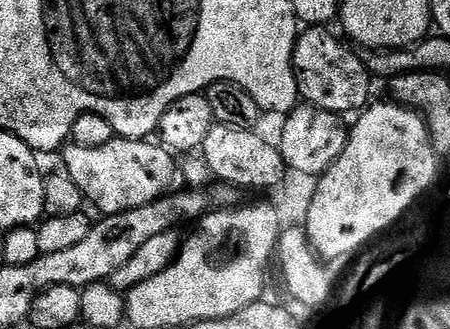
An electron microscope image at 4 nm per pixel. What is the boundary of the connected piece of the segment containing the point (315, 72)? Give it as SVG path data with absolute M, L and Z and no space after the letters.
M308 27L297 36L296 46L292 50L292 69L296 72L300 97L307 104L345 115L367 95L370 74L363 60L355 57L343 40L340 42L338 38L331 37L328 31L324 27Z

